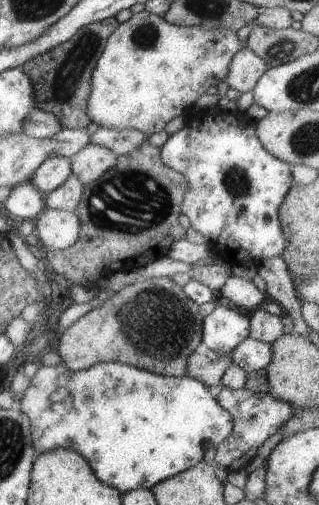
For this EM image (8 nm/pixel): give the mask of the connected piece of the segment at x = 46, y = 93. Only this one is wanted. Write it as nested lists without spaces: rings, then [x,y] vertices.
[[[107,17],[81,26],[63,44],[59,44],[59,46],[51,48],[49,52],[35,56],[35,58],[31,58],[31,60],[27,60],[22,64],[23,72],[31,78],[31,86],[35,90],[35,107],[55,116],[59,120],[59,124],[61,124],[61,129],[85,127],[85,132],[91,134],[101,127],[89,120],[85,104],[87,104],[87,97],[91,92],[91,86],[89,86],[91,84],[91,71],[99,58],[100,52],[103,50],[106,38],[117,28],[117,25],[118,22],[115,21],[114,17]]]

